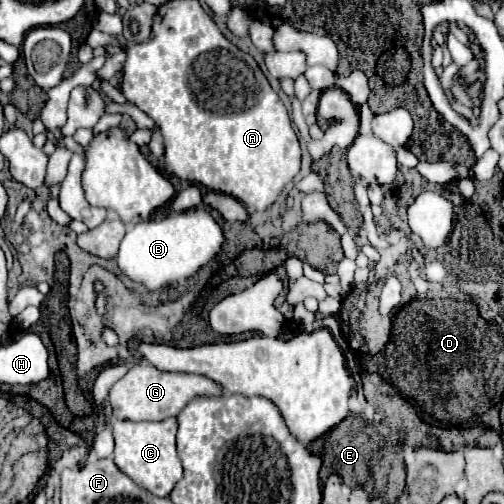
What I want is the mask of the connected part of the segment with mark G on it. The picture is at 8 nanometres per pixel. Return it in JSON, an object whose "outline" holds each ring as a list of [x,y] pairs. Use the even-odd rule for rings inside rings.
{"outline":[[[147,361],[135,363],[113,387],[111,387],[111,407],[113,417],[125,421],[163,421],[167,417],[175,417],[183,407],[195,397],[217,397],[223,395],[223,387],[209,377],[195,373],[169,373],[159,371]]]}

